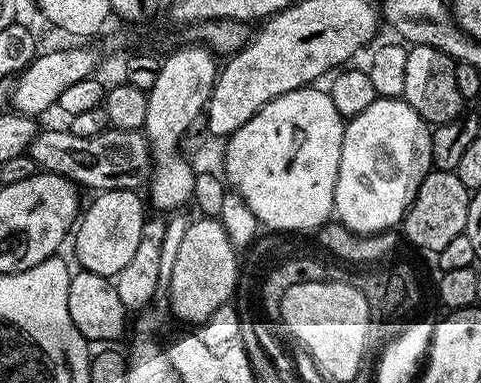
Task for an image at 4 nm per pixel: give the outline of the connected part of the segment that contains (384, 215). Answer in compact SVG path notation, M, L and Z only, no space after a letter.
M377 96L366 112L347 119L344 127L332 200L335 217L348 230L359 234L378 234L399 227L416 199L422 180L432 169L432 130L429 123L418 116L418 112L414 112L403 98Z

